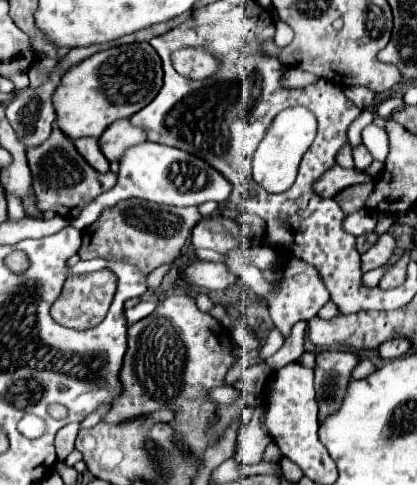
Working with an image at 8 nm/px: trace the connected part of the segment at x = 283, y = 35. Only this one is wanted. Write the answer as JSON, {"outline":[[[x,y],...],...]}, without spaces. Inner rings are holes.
{"outline":[[[283,21],[275,22],[275,45],[284,48],[291,43],[291,39],[293,39],[293,31]]]}

